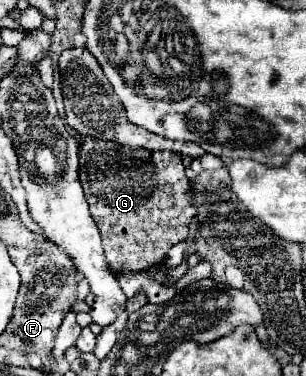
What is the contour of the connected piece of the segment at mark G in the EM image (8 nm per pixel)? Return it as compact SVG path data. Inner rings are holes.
M81 136L79 148L79 178L89 202L91 214L99 226L105 256L109 268L115 274L123 272L141 272L149 270L155 264L161 264L171 246L183 242L189 236L189 224L197 214L193 202L191 180L185 176L185 166L181 164L183 154L173 152L151 152L135 150L129 146L119 146L115 142L103 142L97 138Z

